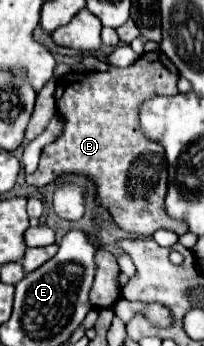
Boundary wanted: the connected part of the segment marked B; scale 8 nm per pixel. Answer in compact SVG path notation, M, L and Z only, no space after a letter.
M148 52L148 54L142 54L142 58L138 58L128 68L112 66L106 72L92 72L92 74L70 72L66 76L60 76L56 80L56 106L66 122L64 134L42 150L38 170L34 174L26 176L26 182L32 186L46 186L60 174L68 174L68 172L86 174L96 182L98 204L100 206L104 204L104 208L112 214L114 222L120 228L124 228L126 232L132 232L138 236L152 236L156 230L166 228L166 230L176 232L178 236L186 234L188 224L184 220L170 218L164 208L164 198L168 192L168 164L166 164L164 148L144 136L144 132L140 128L140 120L138 120L140 106L148 98L178 94L176 66L168 58L166 60L164 58L166 56L162 52Z

